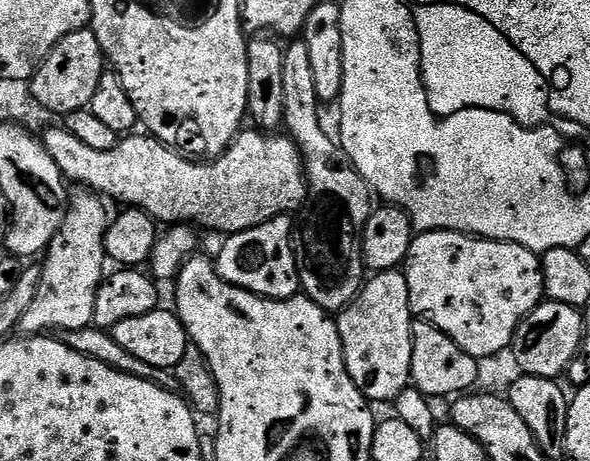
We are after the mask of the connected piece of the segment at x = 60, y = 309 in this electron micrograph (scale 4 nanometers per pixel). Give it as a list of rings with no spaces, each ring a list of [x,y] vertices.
[[[87,194],[87,197],[79,196],[70,201],[65,222],[57,230],[50,244],[45,249],[47,261],[41,264],[39,274],[39,289],[25,314],[21,318],[18,331],[23,334],[47,334],[50,328],[59,328],[60,333],[81,330],[92,327],[95,318],[95,303],[97,302],[97,290],[105,279],[103,264],[105,265],[105,253],[103,250],[103,235],[107,232],[109,215],[108,205],[98,195]]]

